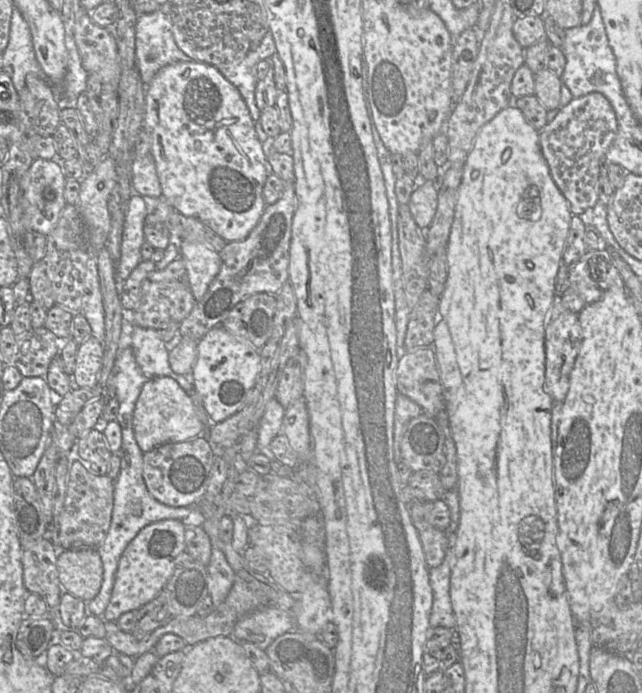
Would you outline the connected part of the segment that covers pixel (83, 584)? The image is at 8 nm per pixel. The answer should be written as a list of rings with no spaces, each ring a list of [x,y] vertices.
[[[97,548],[63,551],[57,556],[57,569],[64,592],[83,601],[98,595],[103,581],[103,564]]]

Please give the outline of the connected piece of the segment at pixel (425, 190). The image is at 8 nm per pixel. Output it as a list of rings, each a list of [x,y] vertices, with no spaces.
[[[419,181],[413,190],[408,207],[413,219],[421,229],[428,229],[438,205],[437,182]]]

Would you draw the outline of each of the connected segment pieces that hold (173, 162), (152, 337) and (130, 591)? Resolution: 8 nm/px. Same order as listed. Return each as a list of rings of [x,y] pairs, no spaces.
[[[194,60],[169,64],[163,67],[146,86],[143,128],[151,137],[150,154],[155,161],[156,172],[162,189],[162,199],[167,201],[180,214],[199,219],[228,243],[245,239],[257,225],[267,206],[263,198],[263,187],[271,171],[267,161],[267,145],[259,141],[249,109],[238,89],[213,65]]]
[[[132,327],[131,348],[137,364],[148,379],[171,377],[185,390],[193,404],[203,407],[201,398],[193,394],[192,372],[190,376],[176,374],[168,362],[168,345],[161,339],[159,330]]]
[[[175,519],[161,520],[140,530],[119,560],[111,598],[101,616],[105,621],[117,622],[121,615],[138,611],[162,592],[177,568],[175,558],[185,551],[184,534],[185,525]]]

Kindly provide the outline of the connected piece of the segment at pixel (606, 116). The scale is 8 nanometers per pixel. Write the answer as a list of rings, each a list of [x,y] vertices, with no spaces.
[[[598,92],[573,98],[559,108],[556,117],[539,131],[539,143],[550,174],[567,199],[572,214],[582,214],[599,201],[597,182],[605,154],[618,130],[615,111],[608,99]]]

